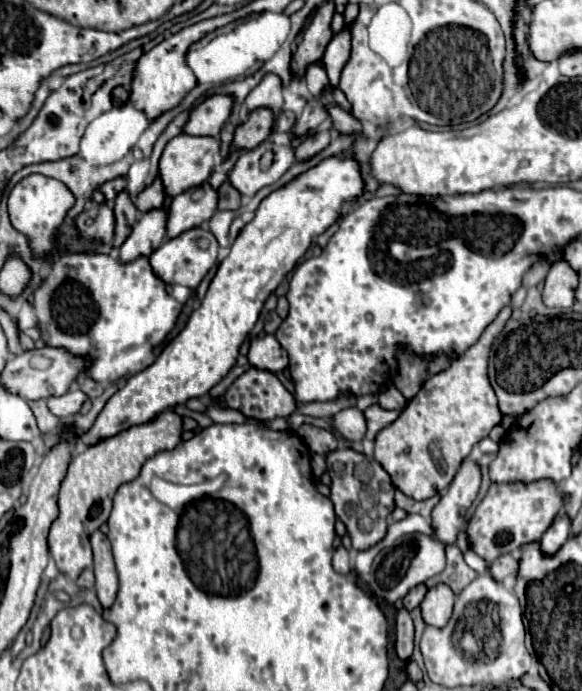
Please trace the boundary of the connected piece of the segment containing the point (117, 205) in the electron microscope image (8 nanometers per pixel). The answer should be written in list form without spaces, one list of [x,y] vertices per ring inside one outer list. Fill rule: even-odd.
[[[122,191],[122,193],[116,197],[112,209],[114,209],[114,217],[116,217],[114,243],[112,243],[112,247],[118,249],[118,247],[126,241],[126,237],[130,235],[134,223],[138,221],[138,209],[134,207],[134,203],[130,201],[130,197],[128,197],[126,191]]]

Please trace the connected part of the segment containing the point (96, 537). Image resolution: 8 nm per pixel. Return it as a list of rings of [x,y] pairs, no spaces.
[[[94,531],[90,535],[92,551],[94,551],[94,575],[96,575],[96,593],[104,609],[108,609],[118,593],[118,575],[112,559],[112,547],[108,537],[102,531]]]

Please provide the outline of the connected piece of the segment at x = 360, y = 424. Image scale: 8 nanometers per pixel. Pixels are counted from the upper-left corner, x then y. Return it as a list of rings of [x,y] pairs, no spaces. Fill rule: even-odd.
[[[356,407],[342,409],[340,413],[334,415],[334,427],[340,431],[340,435],[346,441],[362,441],[364,433],[366,433],[364,413],[358,411]]]

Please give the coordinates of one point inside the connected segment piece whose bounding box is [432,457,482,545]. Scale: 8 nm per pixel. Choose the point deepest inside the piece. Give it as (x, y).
(448, 516)

